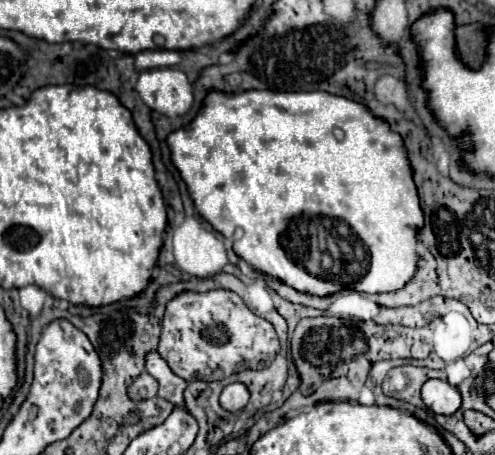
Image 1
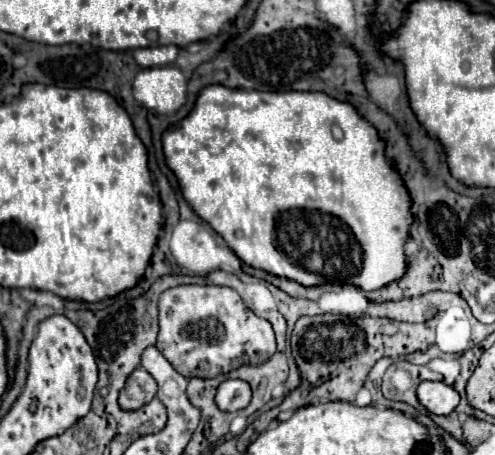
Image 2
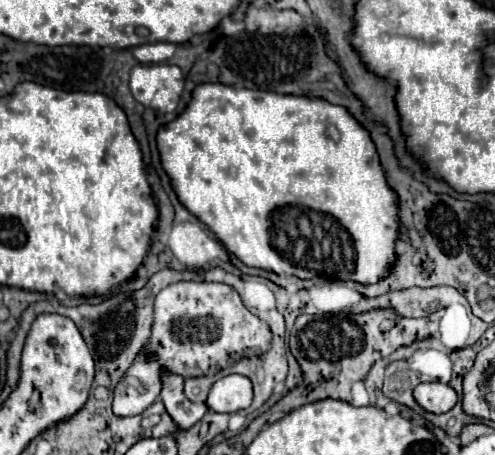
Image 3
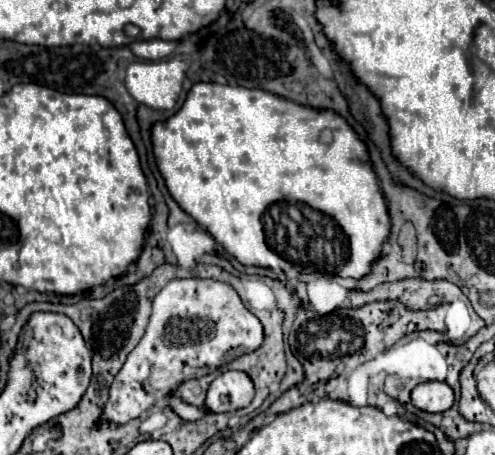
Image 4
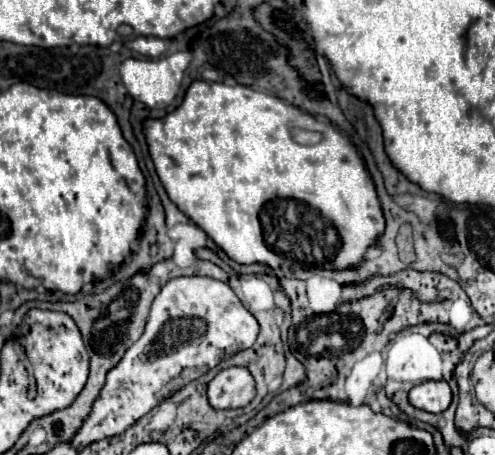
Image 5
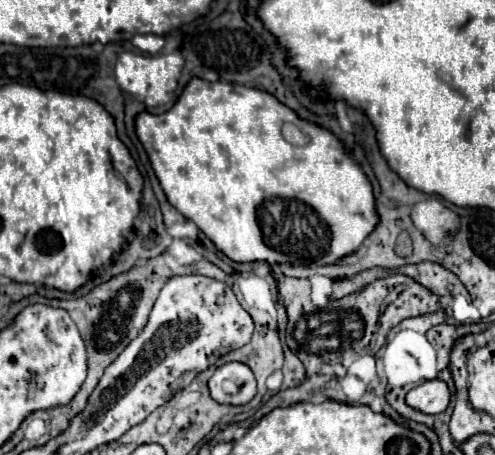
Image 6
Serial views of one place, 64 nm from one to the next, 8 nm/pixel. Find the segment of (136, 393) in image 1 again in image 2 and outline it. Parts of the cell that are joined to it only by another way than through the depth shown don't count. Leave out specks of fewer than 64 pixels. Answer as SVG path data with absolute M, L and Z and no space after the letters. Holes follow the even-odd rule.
M138 368L130 378L124 390L120 392L120 406L124 410L136 410L150 402L156 396L156 380L144 370Z

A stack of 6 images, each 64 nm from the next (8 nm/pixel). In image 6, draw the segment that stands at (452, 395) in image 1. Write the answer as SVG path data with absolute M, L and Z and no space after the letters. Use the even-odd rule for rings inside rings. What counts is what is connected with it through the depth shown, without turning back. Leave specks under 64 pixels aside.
M426 380L408 392L406 402L424 414L440 414L448 408L450 390L442 380Z

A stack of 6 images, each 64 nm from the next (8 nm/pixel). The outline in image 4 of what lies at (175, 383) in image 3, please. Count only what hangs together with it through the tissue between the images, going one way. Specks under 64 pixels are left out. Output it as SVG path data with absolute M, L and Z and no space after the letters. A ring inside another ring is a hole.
M174 392L168 396L168 404L170 404L170 408L174 408L176 414L178 414L182 420L186 420L186 422L196 422L196 420L200 420L200 418L206 414L204 408L196 408L196 406L184 402L184 400L182 400L180 396L176 396Z

